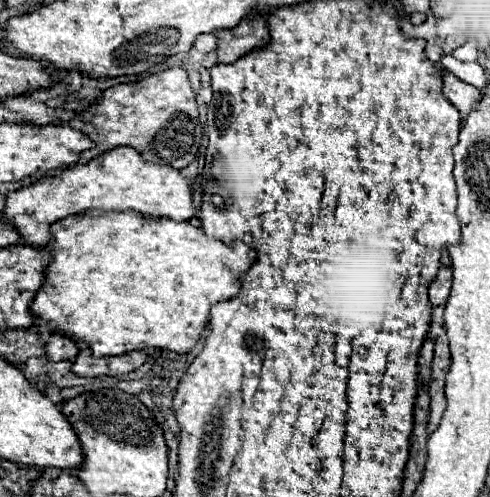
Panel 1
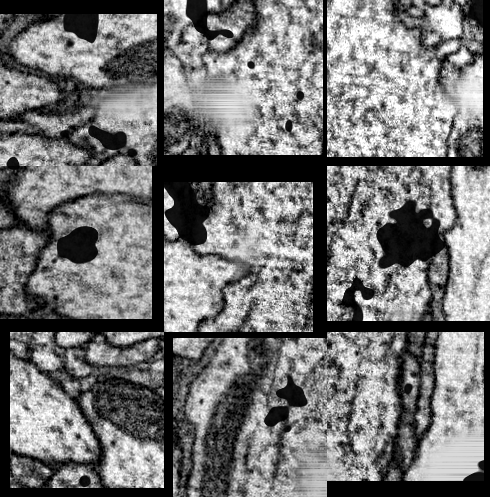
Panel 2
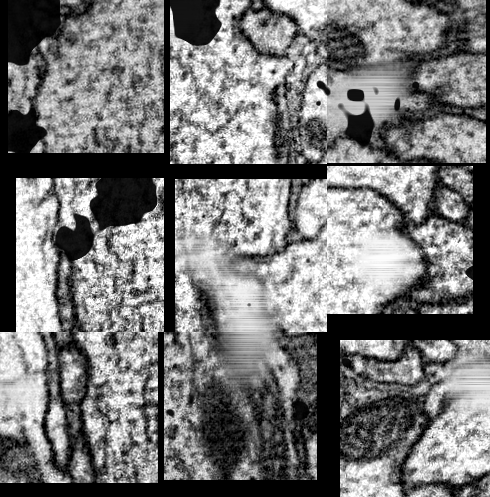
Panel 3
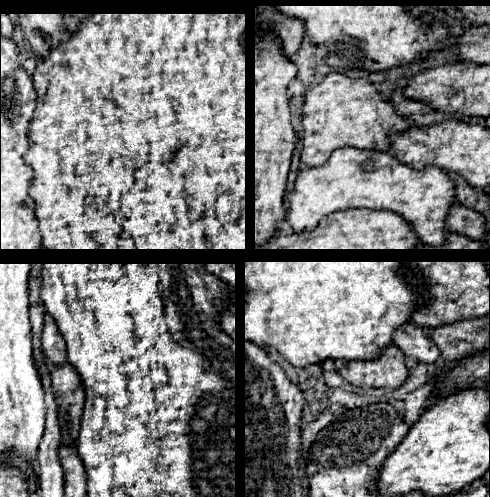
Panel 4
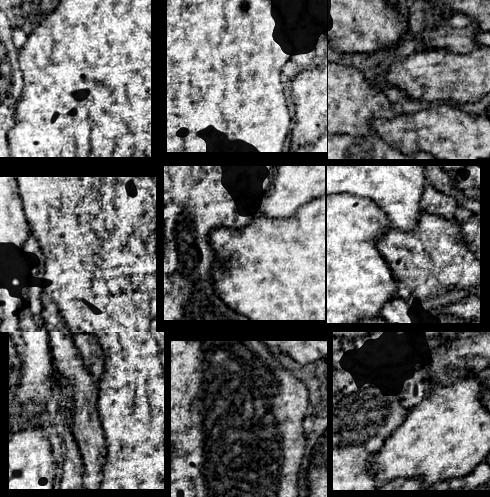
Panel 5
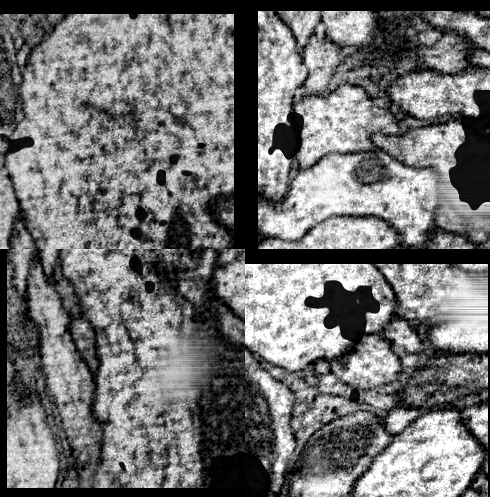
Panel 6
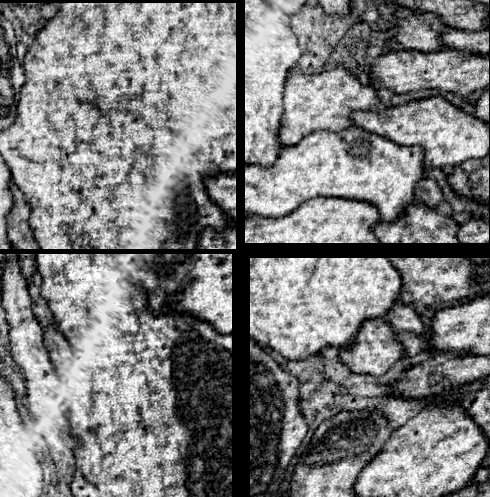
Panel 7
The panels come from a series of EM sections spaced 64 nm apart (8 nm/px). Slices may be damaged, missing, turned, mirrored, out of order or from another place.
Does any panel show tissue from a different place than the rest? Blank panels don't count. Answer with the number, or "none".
none

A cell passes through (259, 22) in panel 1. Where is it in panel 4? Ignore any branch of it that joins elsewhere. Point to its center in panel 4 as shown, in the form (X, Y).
(290, 30)

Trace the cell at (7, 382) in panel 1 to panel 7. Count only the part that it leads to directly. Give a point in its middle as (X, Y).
(435, 454)

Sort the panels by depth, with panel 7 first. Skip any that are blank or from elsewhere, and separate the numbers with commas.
7, 6, 5, 4, 3, 2, 1

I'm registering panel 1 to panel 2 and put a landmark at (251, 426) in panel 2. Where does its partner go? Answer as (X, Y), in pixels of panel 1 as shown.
(242, 420)

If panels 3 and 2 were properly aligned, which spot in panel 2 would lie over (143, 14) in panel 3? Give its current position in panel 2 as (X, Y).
(346, 17)

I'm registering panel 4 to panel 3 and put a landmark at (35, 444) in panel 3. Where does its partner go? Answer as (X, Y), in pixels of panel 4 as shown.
(29, 474)

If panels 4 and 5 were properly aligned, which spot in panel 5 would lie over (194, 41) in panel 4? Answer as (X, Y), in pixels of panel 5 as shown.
(196, 13)

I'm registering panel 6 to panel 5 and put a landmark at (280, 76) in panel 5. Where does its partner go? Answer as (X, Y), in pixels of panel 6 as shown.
(289, 100)

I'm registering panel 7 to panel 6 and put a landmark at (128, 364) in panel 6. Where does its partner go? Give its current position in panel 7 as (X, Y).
(110, 372)

